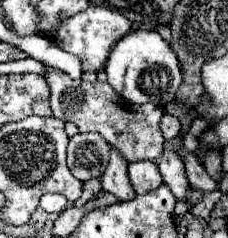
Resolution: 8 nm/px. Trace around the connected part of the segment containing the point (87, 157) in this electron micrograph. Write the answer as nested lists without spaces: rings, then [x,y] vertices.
[[[77,133],[67,147],[67,165],[79,181],[101,177],[109,163],[111,147],[97,133]]]

